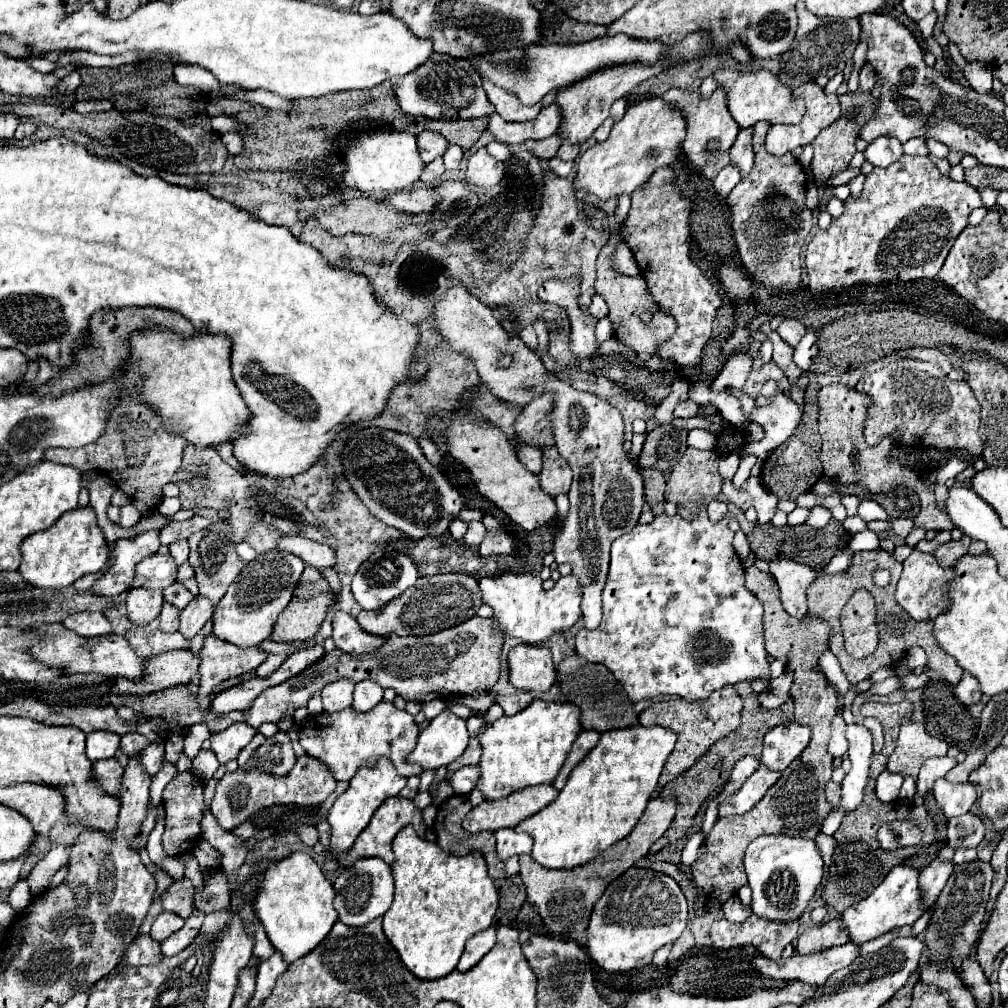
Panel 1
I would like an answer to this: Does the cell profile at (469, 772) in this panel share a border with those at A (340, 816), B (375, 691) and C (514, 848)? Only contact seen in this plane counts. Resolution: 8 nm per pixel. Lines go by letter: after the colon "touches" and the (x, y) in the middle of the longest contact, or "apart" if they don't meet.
A: apart
B: apart
C: apart

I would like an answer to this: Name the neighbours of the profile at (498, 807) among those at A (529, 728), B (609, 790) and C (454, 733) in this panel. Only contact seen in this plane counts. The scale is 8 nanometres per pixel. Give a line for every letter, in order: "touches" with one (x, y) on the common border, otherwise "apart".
A: touches (518, 790)
B: touches (538, 811)
C: apart

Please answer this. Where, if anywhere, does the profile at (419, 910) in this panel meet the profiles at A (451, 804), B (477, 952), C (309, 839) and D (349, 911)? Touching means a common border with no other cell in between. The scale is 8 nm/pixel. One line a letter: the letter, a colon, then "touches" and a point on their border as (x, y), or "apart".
A: touches (468, 853)
B: touches (467, 942)
C: apart
D: touches (394, 890)

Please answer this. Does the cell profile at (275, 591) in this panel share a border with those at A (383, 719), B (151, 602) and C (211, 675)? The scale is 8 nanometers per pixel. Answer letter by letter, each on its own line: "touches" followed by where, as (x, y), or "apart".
A: apart
B: apart
C: touches (233, 643)

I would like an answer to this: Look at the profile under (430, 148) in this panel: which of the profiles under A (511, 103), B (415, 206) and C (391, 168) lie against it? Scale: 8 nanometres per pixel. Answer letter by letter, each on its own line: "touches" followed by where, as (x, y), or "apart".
A: apart
B: apart
C: touches (419, 151)

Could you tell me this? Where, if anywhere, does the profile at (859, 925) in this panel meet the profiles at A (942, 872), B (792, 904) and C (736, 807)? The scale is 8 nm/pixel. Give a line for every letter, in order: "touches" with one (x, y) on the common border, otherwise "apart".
A: touches (921, 890)
B: apart
C: apart

